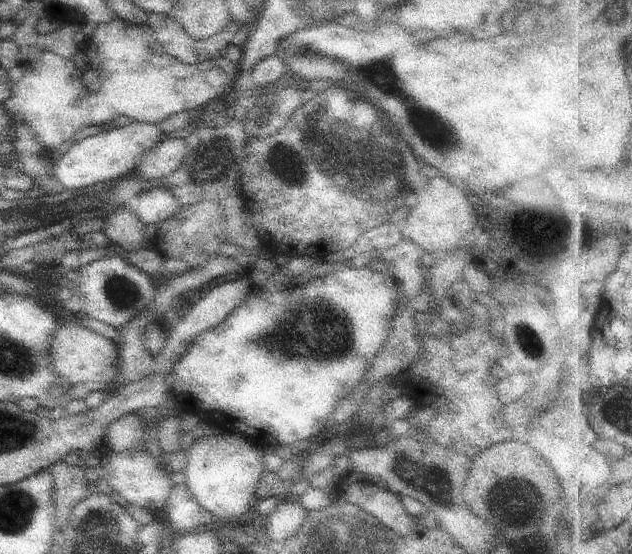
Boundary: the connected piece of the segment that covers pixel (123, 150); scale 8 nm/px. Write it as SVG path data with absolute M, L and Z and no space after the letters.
M132 121L123 127L112 127L111 130L81 139L71 150L61 150L59 153L61 156L53 154L52 171L63 186L73 190L98 185L105 181L117 181L118 178L135 173L145 154L164 142L166 133L155 123L139 121Z

